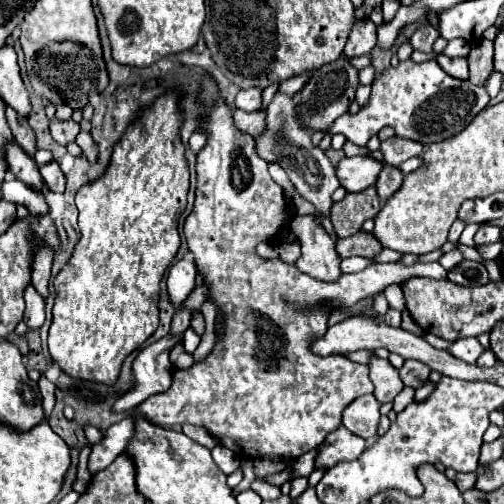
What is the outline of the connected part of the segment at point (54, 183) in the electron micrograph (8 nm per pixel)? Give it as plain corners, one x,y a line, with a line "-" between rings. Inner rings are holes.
51,161
51,163
43,165
43,167
39,167
39,173
41,173
45,185
47,185
51,191
59,191
59,193
65,191
65,175
63,175
63,171
59,169
57,161

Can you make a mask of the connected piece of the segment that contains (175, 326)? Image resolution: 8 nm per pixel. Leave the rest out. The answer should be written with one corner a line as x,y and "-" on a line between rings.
183,309
175,313
170,331
175,334
183,333
189,326
193,311

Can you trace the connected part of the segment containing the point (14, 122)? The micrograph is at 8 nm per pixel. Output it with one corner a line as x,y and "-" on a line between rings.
7,107
7,123
9,123
11,131
13,131
13,137
15,137
17,145
19,145
29,157
33,157
35,151
37,151
37,145
35,145
35,133
33,133
33,129
29,127
27,119
21,117
17,111
13,111
11,107

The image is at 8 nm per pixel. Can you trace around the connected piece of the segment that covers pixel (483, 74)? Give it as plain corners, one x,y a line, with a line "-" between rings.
487,39
475,41
471,45
467,61
471,71
469,81
473,85
485,85
485,81
493,73
493,41
487,41

